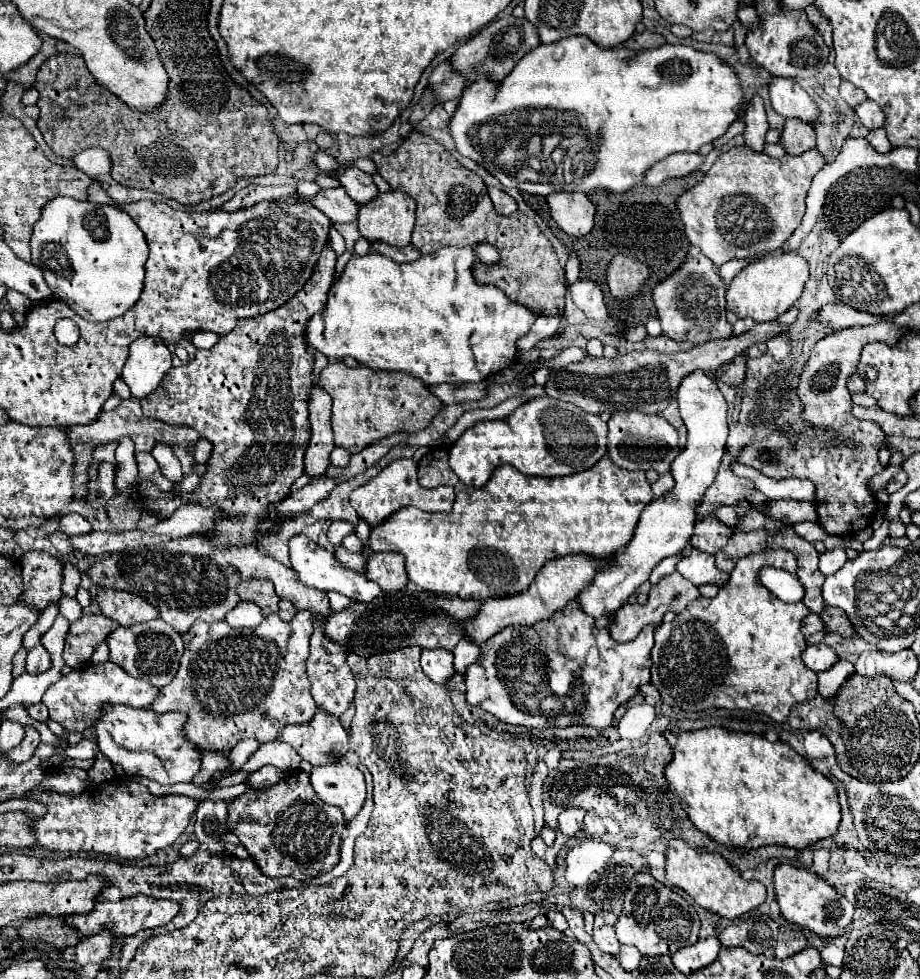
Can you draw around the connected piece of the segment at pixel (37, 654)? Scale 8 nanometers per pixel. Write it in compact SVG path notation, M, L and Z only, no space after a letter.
M34 645L30 651L28 651L28 661L26 661L26 671L30 675L38 675L38 673L44 673L52 667L52 659L50 659L50 653L44 649L44 645Z

